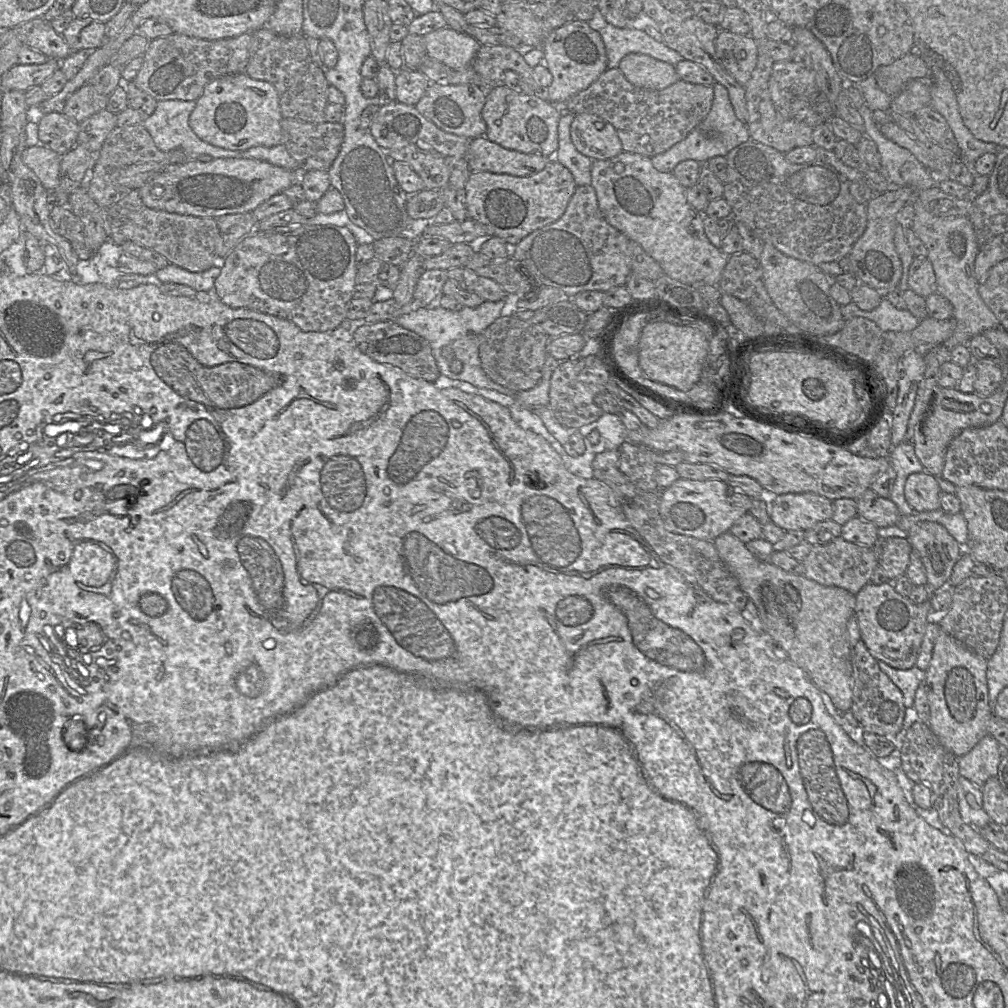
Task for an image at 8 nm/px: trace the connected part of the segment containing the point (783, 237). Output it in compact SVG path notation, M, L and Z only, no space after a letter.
M751 139L732 149L725 157L727 161L727 172L725 182L723 183L723 198L731 206L733 219L735 221L741 221L744 223L764 242L770 242L777 250L783 254L798 260L811 263L815 266L819 266L821 263L825 262L838 262L840 259L848 255L854 243L864 233L867 226L867 206L864 203L858 203L853 198L849 192L851 181L849 181L844 175L838 172L830 164L824 163L818 159L803 164L792 164L785 159L783 153L770 146L764 145Z

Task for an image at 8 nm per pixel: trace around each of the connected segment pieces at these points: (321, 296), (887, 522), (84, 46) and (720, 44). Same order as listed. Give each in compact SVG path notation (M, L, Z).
M311 225L288 232L259 233L244 237L221 262L221 272L212 293L231 308L246 308L270 314L297 325L305 332L331 332L346 319L348 303L356 285L357 242L346 227Z
M870 488L857 500L857 516L878 528L895 526L900 517L897 506L888 498L882 498Z
M74 18L62 33L72 51L95 50L105 41L106 23L92 18Z
M720 30L715 41L716 56L726 72L745 87L757 64L757 43L750 35Z

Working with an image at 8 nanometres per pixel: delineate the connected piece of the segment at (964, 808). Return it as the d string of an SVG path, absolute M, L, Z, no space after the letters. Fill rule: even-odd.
M960 776L957 787L959 812L962 820L976 829L981 829L991 821L983 808L982 788Z

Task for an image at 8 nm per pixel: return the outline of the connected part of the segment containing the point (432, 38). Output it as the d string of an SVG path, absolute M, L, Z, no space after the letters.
M444 27L423 36L427 55L453 70L471 66L481 44L464 32Z

